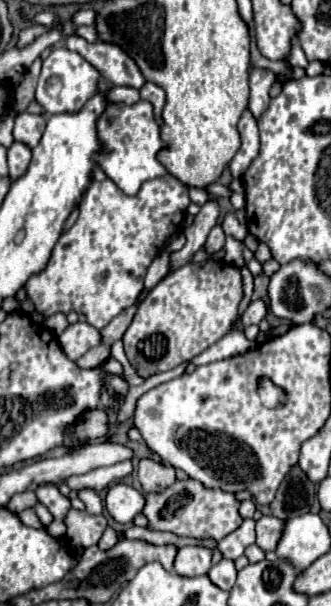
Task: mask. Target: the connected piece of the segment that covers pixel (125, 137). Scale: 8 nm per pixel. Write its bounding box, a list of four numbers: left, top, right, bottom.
[98,100,168,196]

